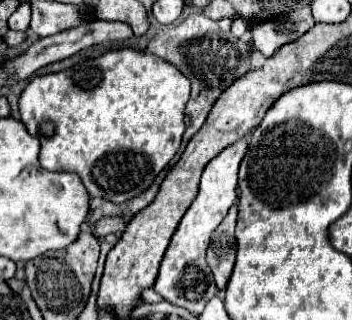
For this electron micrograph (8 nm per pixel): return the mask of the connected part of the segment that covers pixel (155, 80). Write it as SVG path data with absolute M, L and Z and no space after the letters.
M132 48L126 50L110 50L98 58L90 58L86 62L82 62L80 66L56 72L56 74L46 74L46 76L36 76L22 92L20 96L20 120L24 122L24 126L28 128L28 132L34 138L40 138L40 166L44 170L54 170L54 172L74 172L82 178L82 184L86 186L90 196L100 196L104 200L110 200L114 204L122 204L126 200L132 200L134 196L142 194L152 182L154 178L162 172L162 168L176 156L178 148L180 148L180 140L184 134L184 106L188 102L190 96L190 80L178 72L178 68L174 68L170 62L156 58L154 54L146 54L146 52L138 52Z

